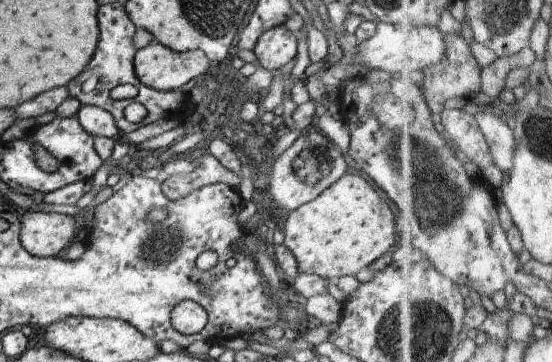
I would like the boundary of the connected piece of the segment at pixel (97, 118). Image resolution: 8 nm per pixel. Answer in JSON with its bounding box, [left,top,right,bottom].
[76,105,122,139]

